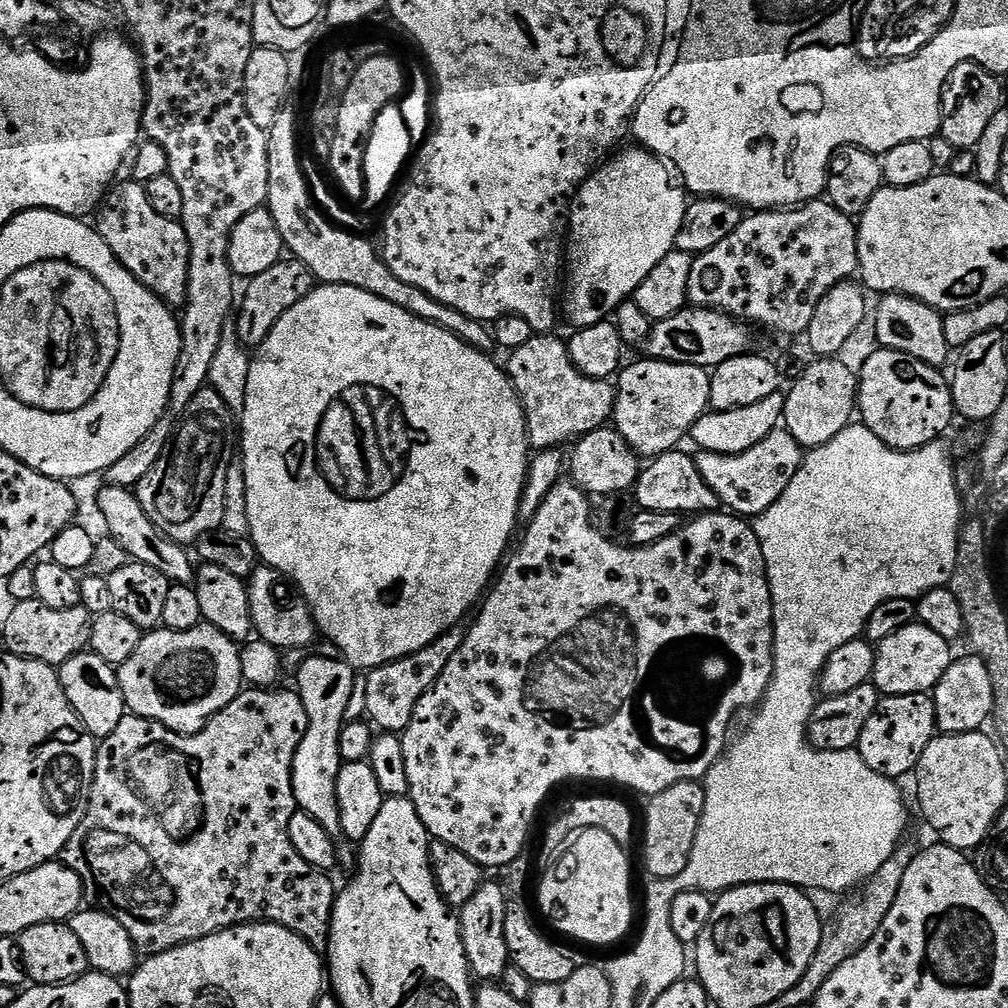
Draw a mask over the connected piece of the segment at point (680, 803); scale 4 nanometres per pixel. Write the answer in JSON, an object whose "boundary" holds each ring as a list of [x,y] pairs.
{"boundary":[[[695,780],[678,782],[657,796],[647,801],[648,809],[644,812],[644,868],[649,877],[657,880],[669,880],[682,870],[686,870],[686,862],[690,862],[690,850],[694,850],[694,838],[698,834],[698,826],[702,822],[702,810],[706,810],[706,794],[703,783]]]}

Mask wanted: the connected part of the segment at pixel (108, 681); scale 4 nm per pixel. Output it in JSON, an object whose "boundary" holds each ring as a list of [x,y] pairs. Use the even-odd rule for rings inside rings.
{"boundary":[[[90,650],[79,652],[77,656],[71,656],[70,659],[59,665],[60,685],[82,726],[91,736],[96,737],[97,741],[104,740],[118,727],[118,722],[126,715],[124,706],[124,695],[120,685],[120,677],[117,669],[113,665],[102,662],[98,654]]]}

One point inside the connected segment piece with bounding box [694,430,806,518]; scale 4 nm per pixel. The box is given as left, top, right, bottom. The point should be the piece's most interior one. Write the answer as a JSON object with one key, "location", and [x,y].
{"location":[747,484]}

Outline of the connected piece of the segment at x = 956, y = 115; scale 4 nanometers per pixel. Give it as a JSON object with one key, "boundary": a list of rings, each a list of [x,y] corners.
{"boundary":[[[963,64],[958,66],[958,70],[954,70],[954,74],[950,74],[948,87],[944,89],[944,107],[939,130],[939,135],[944,136],[946,142],[950,142],[950,146],[958,150],[974,150],[978,142],[982,142],[982,134],[986,134],[986,126],[994,119],[994,114],[1002,110],[1003,104],[1000,103],[1004,100],[1004,88],[1000,84],[1003,84],[1001,77],[987,72],[981,64]]]}

